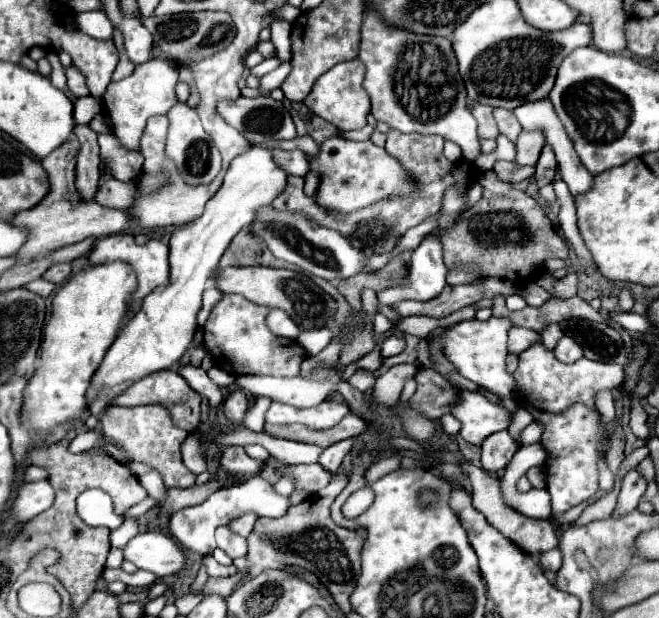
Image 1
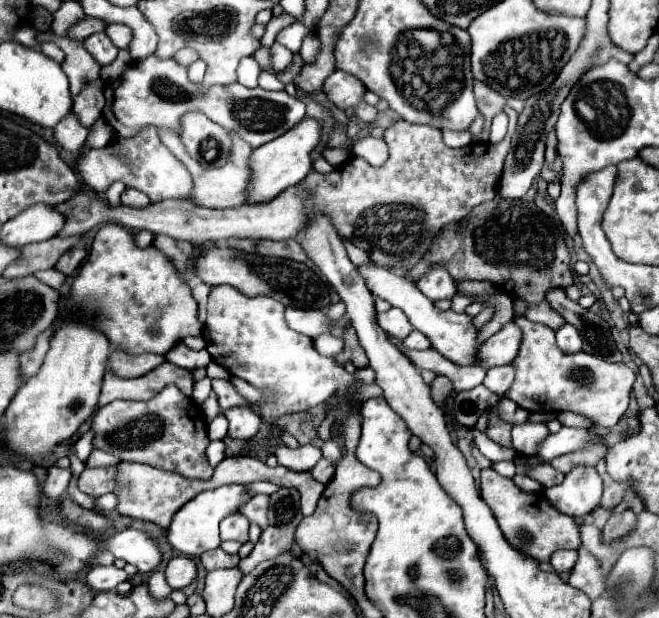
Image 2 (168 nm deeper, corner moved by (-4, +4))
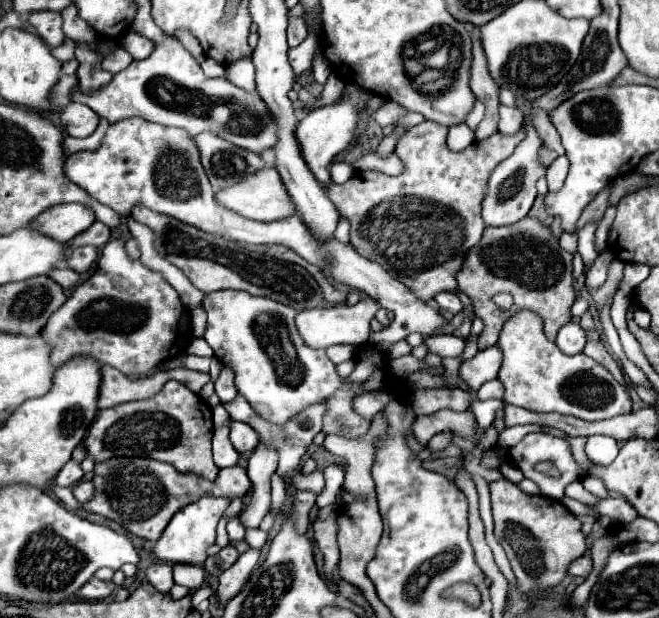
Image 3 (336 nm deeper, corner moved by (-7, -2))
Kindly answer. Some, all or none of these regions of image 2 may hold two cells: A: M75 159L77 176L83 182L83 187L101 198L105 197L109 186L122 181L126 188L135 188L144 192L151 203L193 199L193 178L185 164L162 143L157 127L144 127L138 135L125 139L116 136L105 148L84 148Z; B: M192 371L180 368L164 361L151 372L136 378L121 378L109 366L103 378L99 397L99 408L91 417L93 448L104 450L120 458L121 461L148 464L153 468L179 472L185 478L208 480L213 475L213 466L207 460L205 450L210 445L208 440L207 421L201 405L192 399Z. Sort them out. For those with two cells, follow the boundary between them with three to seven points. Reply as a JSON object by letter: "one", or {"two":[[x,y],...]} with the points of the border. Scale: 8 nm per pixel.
{"A":"one","B":{"two":[[190,397],[174,384],[169,384],[147,400],[119,398],[113,399],[99,407]]}}

